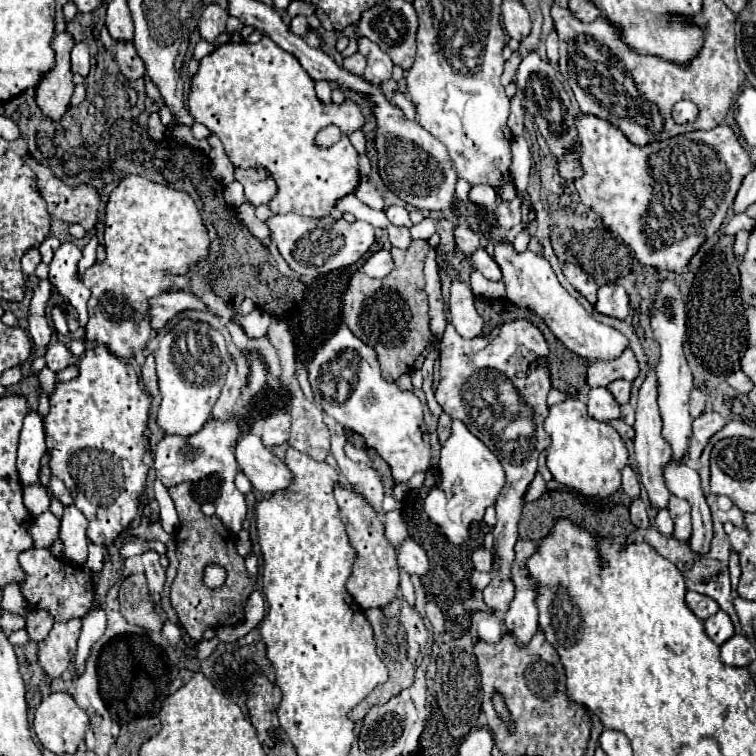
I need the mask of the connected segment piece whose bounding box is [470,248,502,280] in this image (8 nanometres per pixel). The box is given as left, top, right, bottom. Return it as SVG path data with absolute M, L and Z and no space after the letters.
M478 248L474 254L470 254L472 262L474 262L474 268L478 272L482 272L488 280L502 280L502 272L500 272L500 266L494 262L494 258L490 258L486 254L484 248Z

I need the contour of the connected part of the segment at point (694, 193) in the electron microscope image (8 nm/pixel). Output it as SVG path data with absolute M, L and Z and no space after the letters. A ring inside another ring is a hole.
M576 116L584 176L574 182L584 206L594 210L604 224L616 232L634 252L638 262L684 274L698 248L716 234L732 206L744 176L754 168L750 154L742 148L736 132L728 124L712 130L694 130L648 146L634 146L616 126L596 116Z

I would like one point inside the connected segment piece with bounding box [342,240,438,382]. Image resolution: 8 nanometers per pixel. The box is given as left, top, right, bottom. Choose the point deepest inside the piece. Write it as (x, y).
(390, 315)

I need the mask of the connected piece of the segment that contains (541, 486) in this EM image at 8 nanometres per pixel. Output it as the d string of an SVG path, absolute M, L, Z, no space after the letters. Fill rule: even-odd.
M538 474L538 476L532 480L532 484L530 484L528 492L526 492L526 500L532 502L532 500L540 498L544 492L546 492L546 482L544 482L544 478Z

